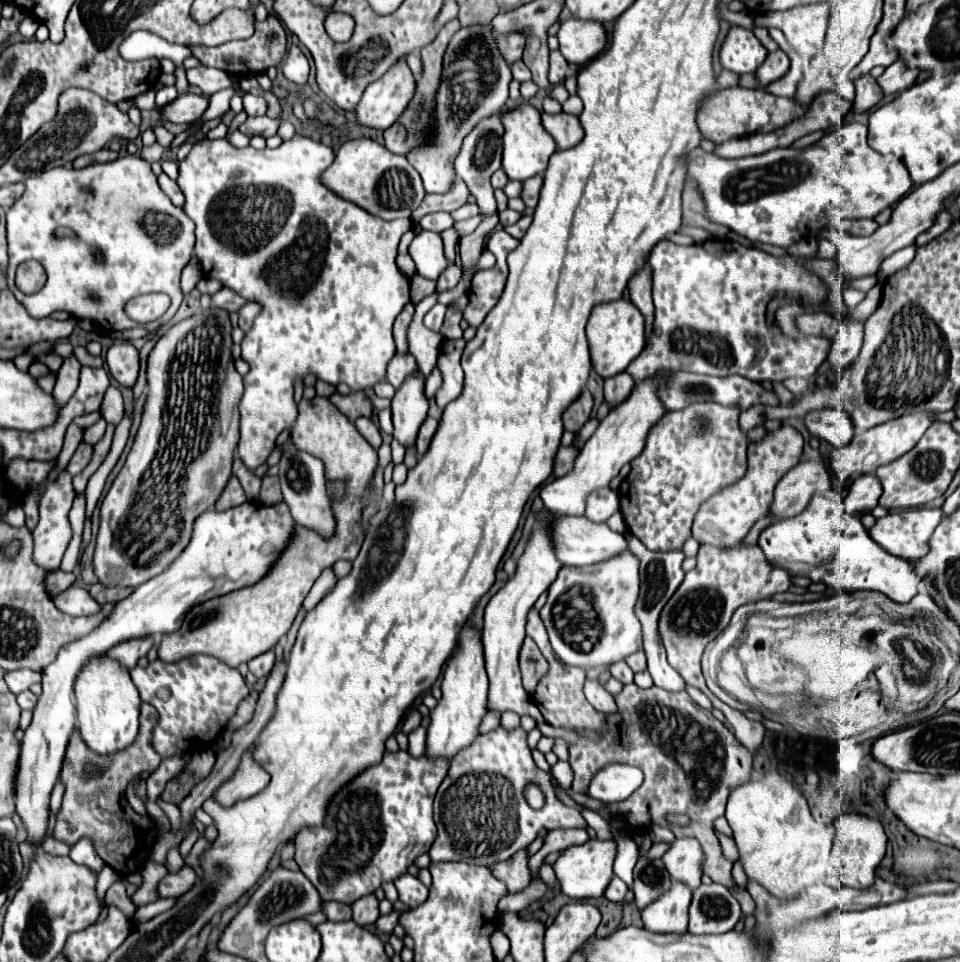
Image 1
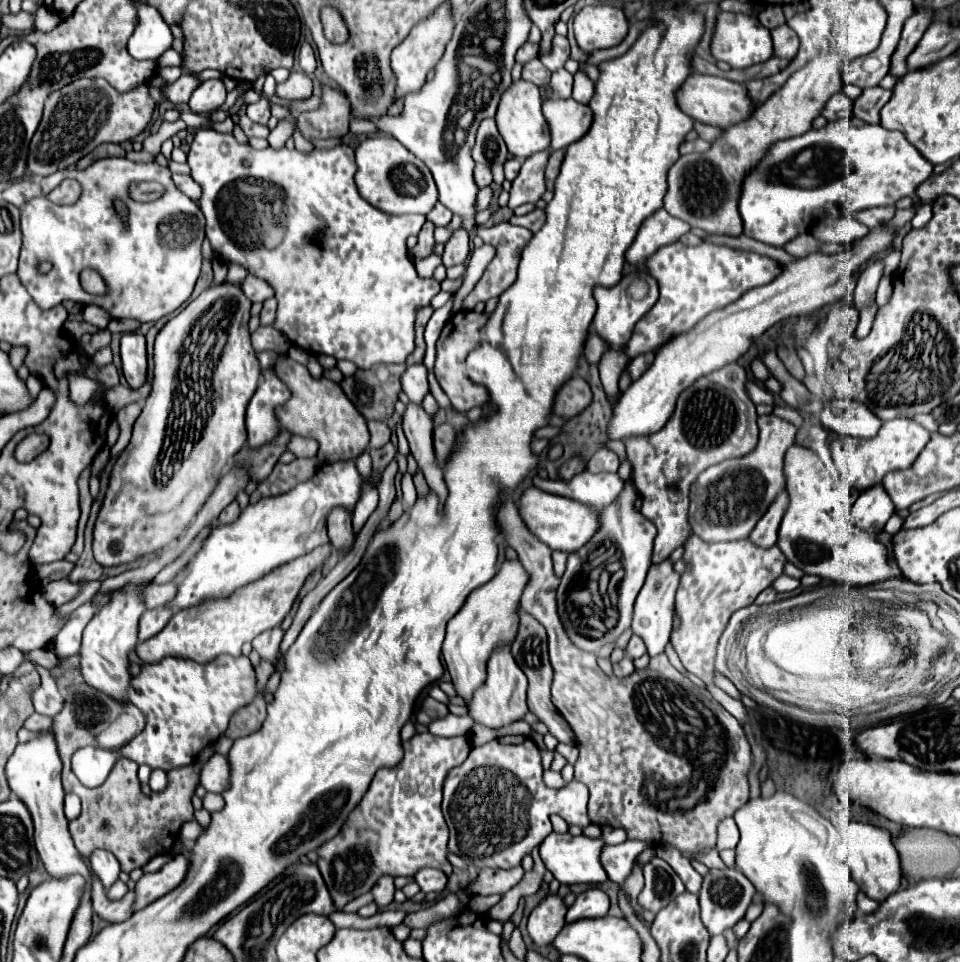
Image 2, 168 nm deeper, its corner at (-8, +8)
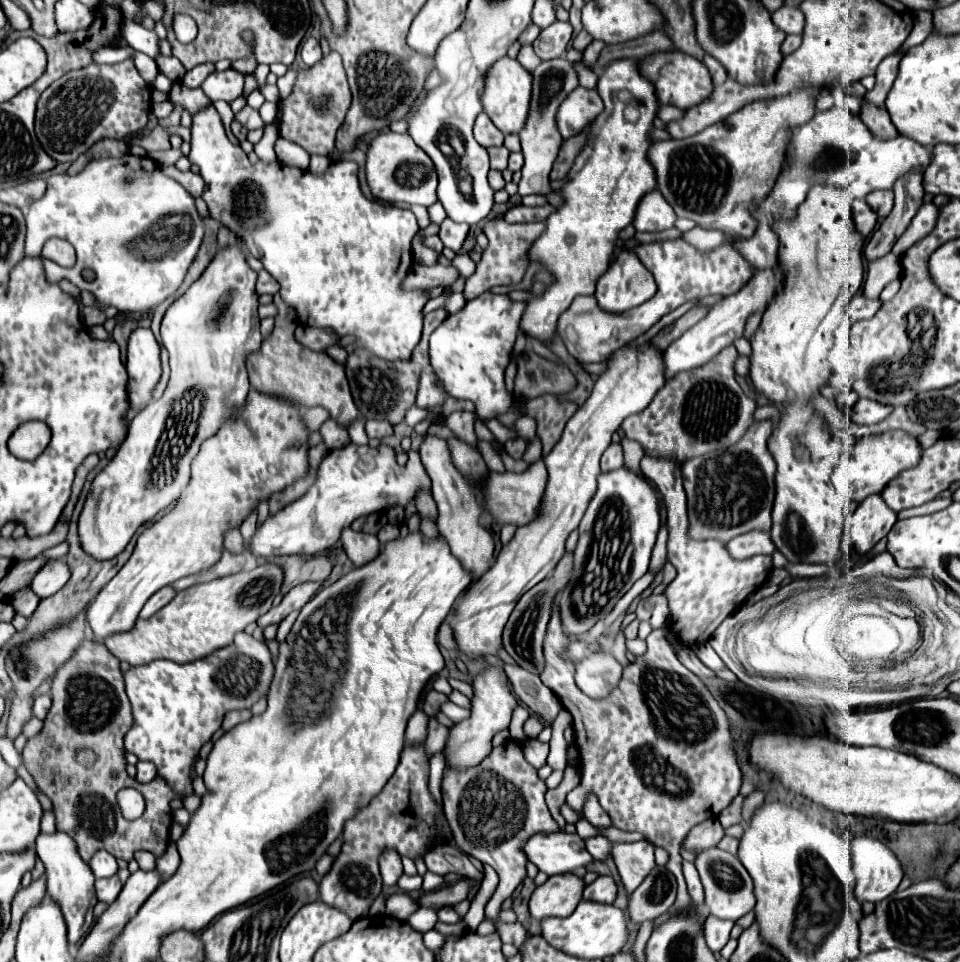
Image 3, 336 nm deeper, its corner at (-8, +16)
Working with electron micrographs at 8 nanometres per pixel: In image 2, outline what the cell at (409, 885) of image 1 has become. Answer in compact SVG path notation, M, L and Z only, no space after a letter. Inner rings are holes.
M424 868L416 874L416 882L420 884L422 892L442 892L446 888L448 876L436 868Z

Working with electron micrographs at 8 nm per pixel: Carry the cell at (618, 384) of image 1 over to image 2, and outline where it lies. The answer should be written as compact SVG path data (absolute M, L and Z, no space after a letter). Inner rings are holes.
M644 354L644 356L636 356L634 360L632 360L632 364L630 364L630 376L632 376L632 380L638 380L646 370L648 370L648 366L652 364L652 360L654 360L654 354Z

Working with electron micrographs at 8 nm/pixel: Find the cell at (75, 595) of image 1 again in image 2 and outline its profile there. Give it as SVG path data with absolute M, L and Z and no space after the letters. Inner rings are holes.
M54 580L52 584L46 584L42 588L44 598L52 604L52 606L60 606L66 604L68 600L72 600L80 590L80 584L72 584L70 580Z

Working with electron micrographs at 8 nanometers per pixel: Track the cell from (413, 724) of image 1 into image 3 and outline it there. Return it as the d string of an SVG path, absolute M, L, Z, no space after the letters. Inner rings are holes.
M430 690L424 698L424 704L422 704L422 710L428 714L428 716L436 716L440 712L440 704L448 702L448 696L436 692L436 690Z

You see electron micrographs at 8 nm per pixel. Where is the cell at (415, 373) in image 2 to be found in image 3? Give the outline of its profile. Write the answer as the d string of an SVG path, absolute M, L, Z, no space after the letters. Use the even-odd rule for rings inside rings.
M424 370L420 374L420 380L418 380L418 396L416 396L416 404L420 408L428 408L428 406L436 406L436 404L442 404L444 402L444 394L442 390L438 388L436 384L436 376L432 374L432 370Z

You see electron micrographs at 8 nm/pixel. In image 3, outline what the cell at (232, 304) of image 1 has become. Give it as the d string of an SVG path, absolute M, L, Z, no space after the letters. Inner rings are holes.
M260 270L258 272L258 282L256 282L256 292L258 294L276 294L278 292L278 284L272 276L268 276L266 270Z

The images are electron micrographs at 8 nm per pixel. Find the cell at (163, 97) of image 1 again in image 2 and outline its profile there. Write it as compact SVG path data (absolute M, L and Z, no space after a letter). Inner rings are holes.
M182 74L176 82L172 82L166 90L168 94L168 100L174 104L174 106L180 106L180 104L188 104L194 88L200 86L200 80L192 74Z

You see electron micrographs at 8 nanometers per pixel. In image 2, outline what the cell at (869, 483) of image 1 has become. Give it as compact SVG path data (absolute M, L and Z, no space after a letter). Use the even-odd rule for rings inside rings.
M880 484L862 492L852 504L852 524L868 534L878 534L880 530L884 530L892 514L894 504Z

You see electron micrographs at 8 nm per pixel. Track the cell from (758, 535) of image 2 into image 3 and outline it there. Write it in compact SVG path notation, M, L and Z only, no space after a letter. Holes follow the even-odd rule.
M752 530L752 532L746 532L746 534L732 538L726 544L726 548L732 554L732 558L736 558L736 560L748 558L754 554L772 554L776 550L770 534L762 532L762 530Z

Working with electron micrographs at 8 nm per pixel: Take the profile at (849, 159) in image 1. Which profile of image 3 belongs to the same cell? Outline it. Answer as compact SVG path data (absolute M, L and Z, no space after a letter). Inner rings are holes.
M830 108L826 112L816 112L814 118L800 126L796 136L792 138L792 144L788 148L788 160L784 162L780 174L774 180L772 190L764 196L764 200L760 200L750 212L756 220L756 232L754 236L736 242L734 246L740 248L740 252L744 252L744 256L748 256L748 260L752 260L752 264L756 264L756 270L764 270L764 268L774 268L778 266L778 234L774 232L774 224L778 220L792 220L796 216L796 208L804 202L808 190L814 184L822 184L822 186L836 186L842 190L852 192L854 198L866 198L870 192L874 190L892 190L896 180L902 178L904 174L910 172L924 172L928 168L928 164L932 162L932 150L898 134L896 138L880 138L876 134L870 132L870 128L860 120L860 116L850 114L846 108Z

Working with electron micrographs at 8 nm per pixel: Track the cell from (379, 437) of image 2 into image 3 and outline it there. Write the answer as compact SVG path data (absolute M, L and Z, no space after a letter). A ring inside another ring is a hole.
M366 420L366 434L368 438L384 438L392 434L392 424L386 420Z

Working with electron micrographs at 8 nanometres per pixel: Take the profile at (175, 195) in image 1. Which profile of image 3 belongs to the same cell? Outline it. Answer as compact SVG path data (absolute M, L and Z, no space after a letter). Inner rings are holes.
M176 166L163 167L164 174L168 174L170 178L174 178L176 182L180 182L194 198L198 198L204 190L204 180L200 174L194 174L194 172L180 172Z

